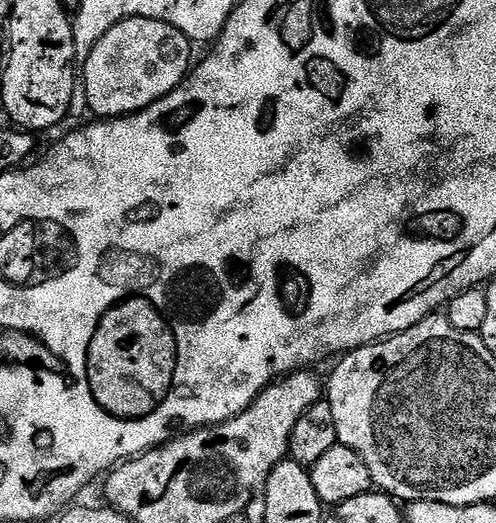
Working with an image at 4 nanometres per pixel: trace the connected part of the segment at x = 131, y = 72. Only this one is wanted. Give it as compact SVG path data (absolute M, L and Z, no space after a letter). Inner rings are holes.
M131 16L119 20L97 44L87 49L88 57L82 60L82 96L88 99L88 108L96 118L119 118L130 116L133 112L141 112L155 100L168 96L184 80L190 71L192 60L193 41L187 40L184 35L172 24L167 24L154 18Z

